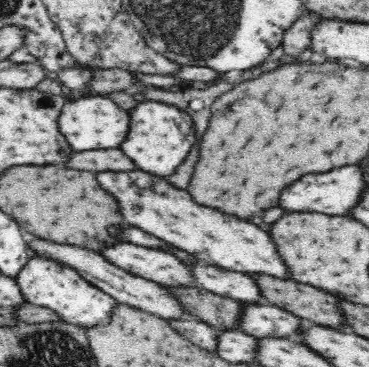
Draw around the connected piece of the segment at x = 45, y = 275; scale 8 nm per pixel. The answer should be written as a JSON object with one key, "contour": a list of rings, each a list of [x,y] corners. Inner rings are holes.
{"contour":[[[40,253],[29,256],[24,267],[18,272],[16,280],[27,302],[52,308],[62,316],[64,322],[82,324],[86,329],[107,322],[116,303],[110,294],[88,282],[75,267]]]}

